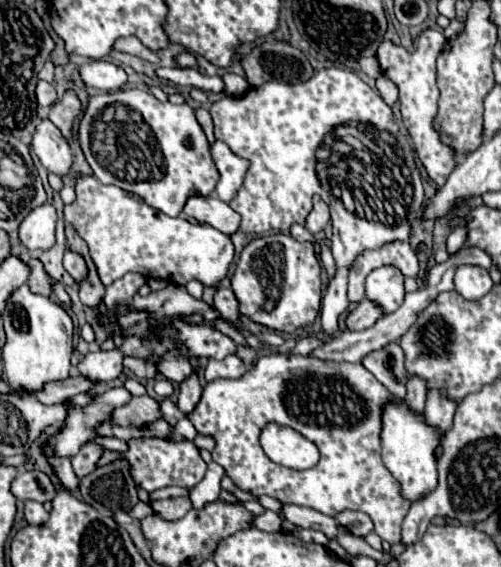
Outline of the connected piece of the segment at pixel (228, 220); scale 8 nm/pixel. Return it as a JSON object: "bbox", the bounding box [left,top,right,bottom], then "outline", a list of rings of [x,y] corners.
{"bbox":[183,195,241,235],"outline":[[[193,195],[183,207],[183,217],[193,217],[201,223],[207,223],[227,235],[235,233],[241,223],[241,215],[229,207],[229,203],[217,199],[215,195]]]}

